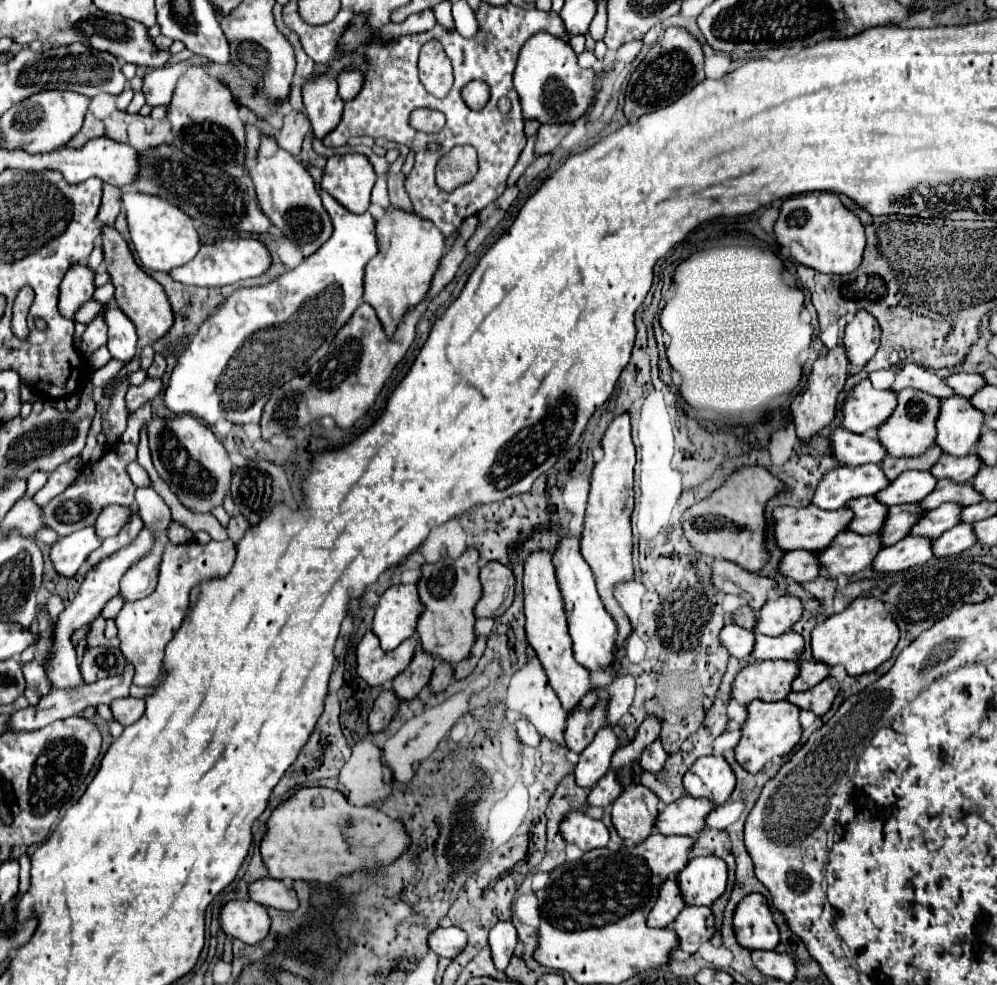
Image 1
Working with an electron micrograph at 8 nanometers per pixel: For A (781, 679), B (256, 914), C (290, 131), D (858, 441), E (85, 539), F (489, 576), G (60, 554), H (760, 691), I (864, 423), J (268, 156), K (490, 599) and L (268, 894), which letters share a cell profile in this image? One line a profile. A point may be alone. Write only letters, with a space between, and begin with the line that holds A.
A H
B
C
D
E G
F K
I
J
L

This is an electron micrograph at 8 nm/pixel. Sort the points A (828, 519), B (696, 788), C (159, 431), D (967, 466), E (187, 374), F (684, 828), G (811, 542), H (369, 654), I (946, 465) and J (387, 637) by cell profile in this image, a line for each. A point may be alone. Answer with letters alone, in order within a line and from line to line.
A G
B
C
D I
E
F
H
J

